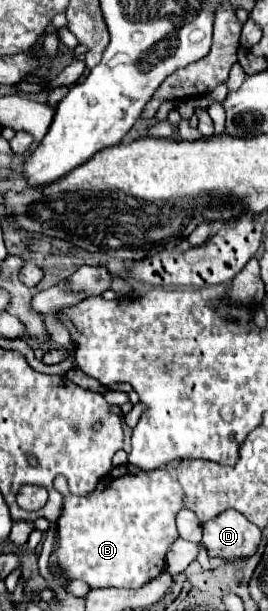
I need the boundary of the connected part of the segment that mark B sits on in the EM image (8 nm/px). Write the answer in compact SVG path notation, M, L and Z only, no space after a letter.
M120 465L114 467L100 483L98 487L84 497L78 495L66 495L66 480L57 476L54 480L54 489L64 496L62 515L56 521L58 523L58 545L52 551L52 557L56 561L58 573L68 579L82 579L90 585L90 589L100 587L122 587L122 589L138 589L146 583L150 583L154 577L158 577L166 569L166 553L170 545L178 539L176 531L176 515L182 505L182 487L166 469L154 469L154 471L142 471L134 465Z

